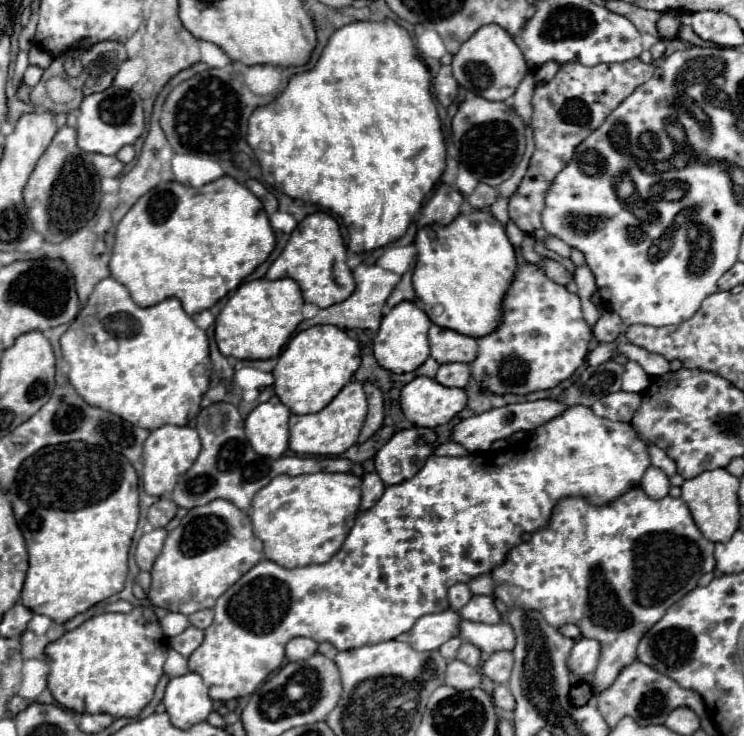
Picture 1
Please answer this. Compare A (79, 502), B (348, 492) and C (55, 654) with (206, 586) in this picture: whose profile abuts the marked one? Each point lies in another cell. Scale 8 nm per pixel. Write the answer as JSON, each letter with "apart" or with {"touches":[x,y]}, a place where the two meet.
{"A":"apart","B":{"touches":[255,534]},"C":{"touches":[151,604]}}

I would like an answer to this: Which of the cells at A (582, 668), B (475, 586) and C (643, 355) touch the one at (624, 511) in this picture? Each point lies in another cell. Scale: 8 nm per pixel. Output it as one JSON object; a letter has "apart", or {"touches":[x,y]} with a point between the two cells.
{"A":{"touches":[600,648]},"B":{"touches":[493,583]},"C":"apart"}

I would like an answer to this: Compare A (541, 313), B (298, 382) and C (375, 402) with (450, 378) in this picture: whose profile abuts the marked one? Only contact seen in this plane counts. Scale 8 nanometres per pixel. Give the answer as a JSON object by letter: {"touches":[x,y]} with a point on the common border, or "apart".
{"A":{"touches":[470,372]},"B":"apart","C":"apart"}

